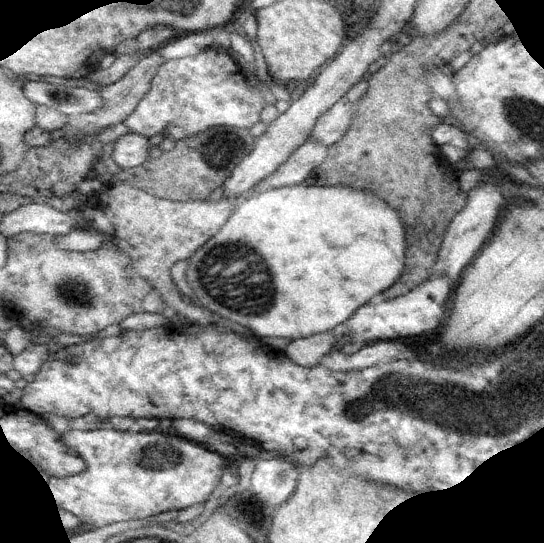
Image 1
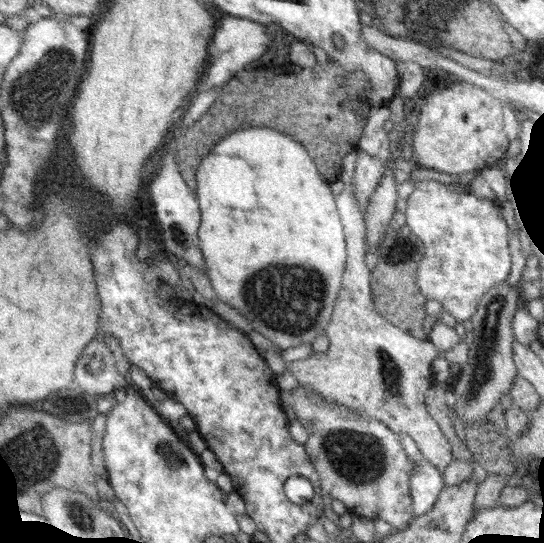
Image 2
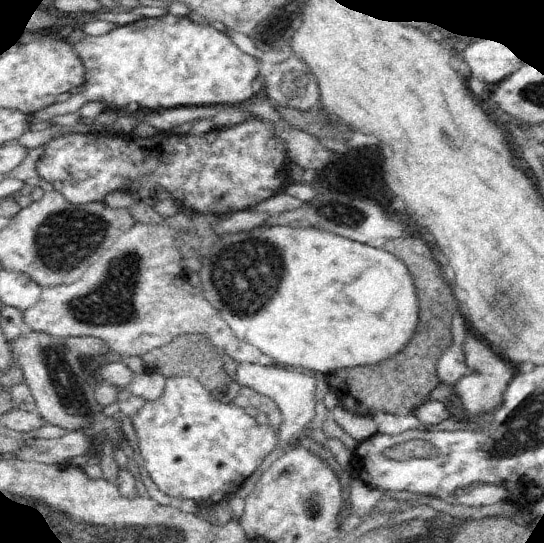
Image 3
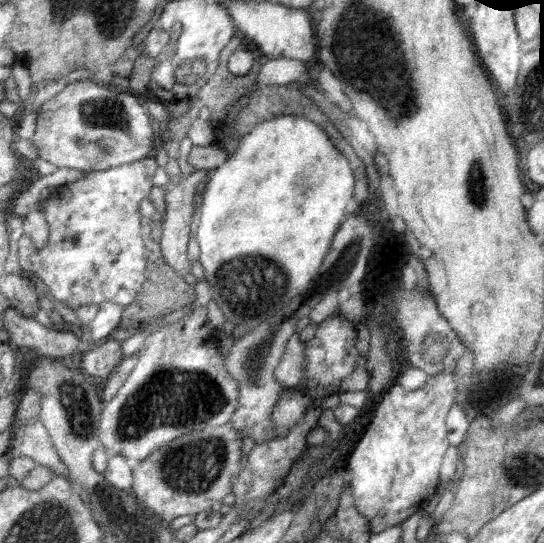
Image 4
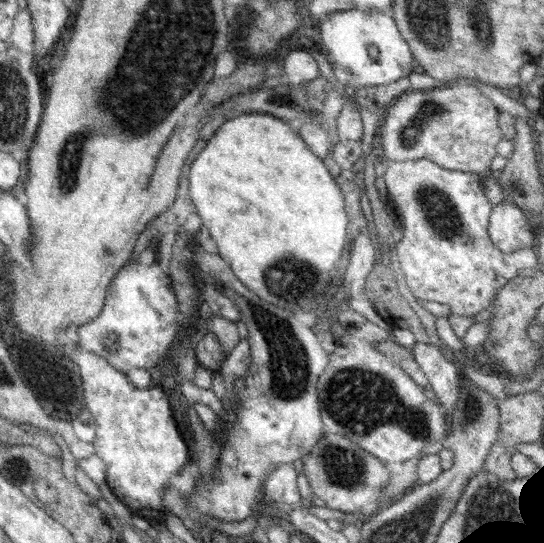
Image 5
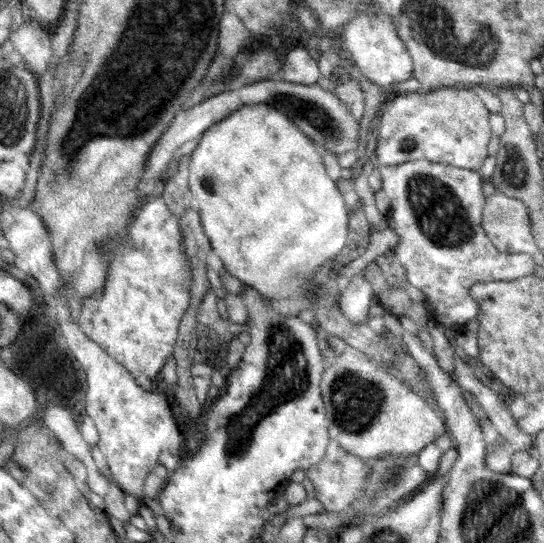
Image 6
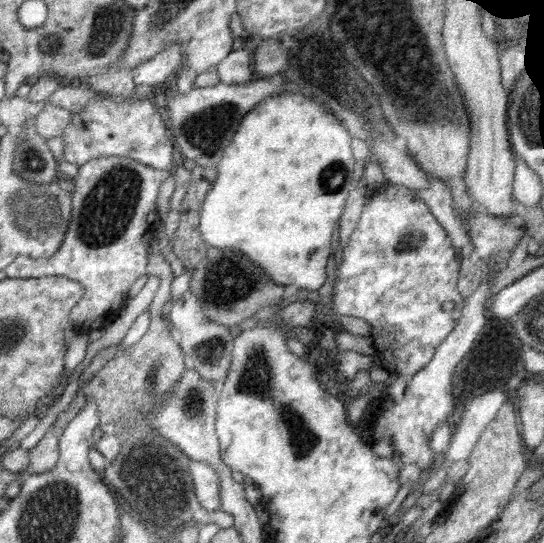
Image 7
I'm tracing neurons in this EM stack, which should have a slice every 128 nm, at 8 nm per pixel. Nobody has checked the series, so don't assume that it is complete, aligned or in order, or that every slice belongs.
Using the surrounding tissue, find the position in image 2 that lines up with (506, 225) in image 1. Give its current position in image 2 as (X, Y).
(192, 46)

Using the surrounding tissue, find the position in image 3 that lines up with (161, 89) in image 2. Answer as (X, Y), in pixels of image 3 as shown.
(486, 276)

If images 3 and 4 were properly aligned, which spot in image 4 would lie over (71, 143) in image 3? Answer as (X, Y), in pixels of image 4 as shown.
(272, 510)

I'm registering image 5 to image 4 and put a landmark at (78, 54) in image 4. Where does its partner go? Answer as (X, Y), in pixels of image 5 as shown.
(465, 54)

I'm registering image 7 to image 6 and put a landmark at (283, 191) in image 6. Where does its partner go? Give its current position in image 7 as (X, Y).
(260, 191)

